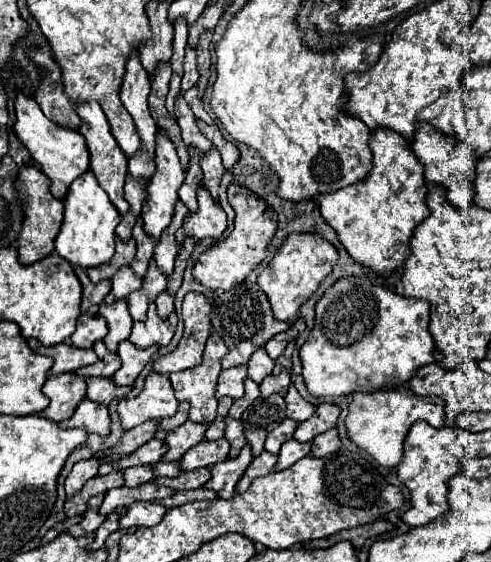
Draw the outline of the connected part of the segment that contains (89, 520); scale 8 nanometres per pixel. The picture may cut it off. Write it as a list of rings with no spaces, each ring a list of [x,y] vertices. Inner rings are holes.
[[[96,495],[96,497],[88,499],[88,511],[84,513],[82,521],[80,521],[78,525],[74,525],[74,527],[68,529],[68,533],[70,533],[72,537],[82,537],[82,535],[86,535],[86,533],[94,533],[94,531],[100,527],[100,523],[104,521],[104,517],[98,515],[98,507],[100,507],[102,499],[104,499],[104,495]]]

